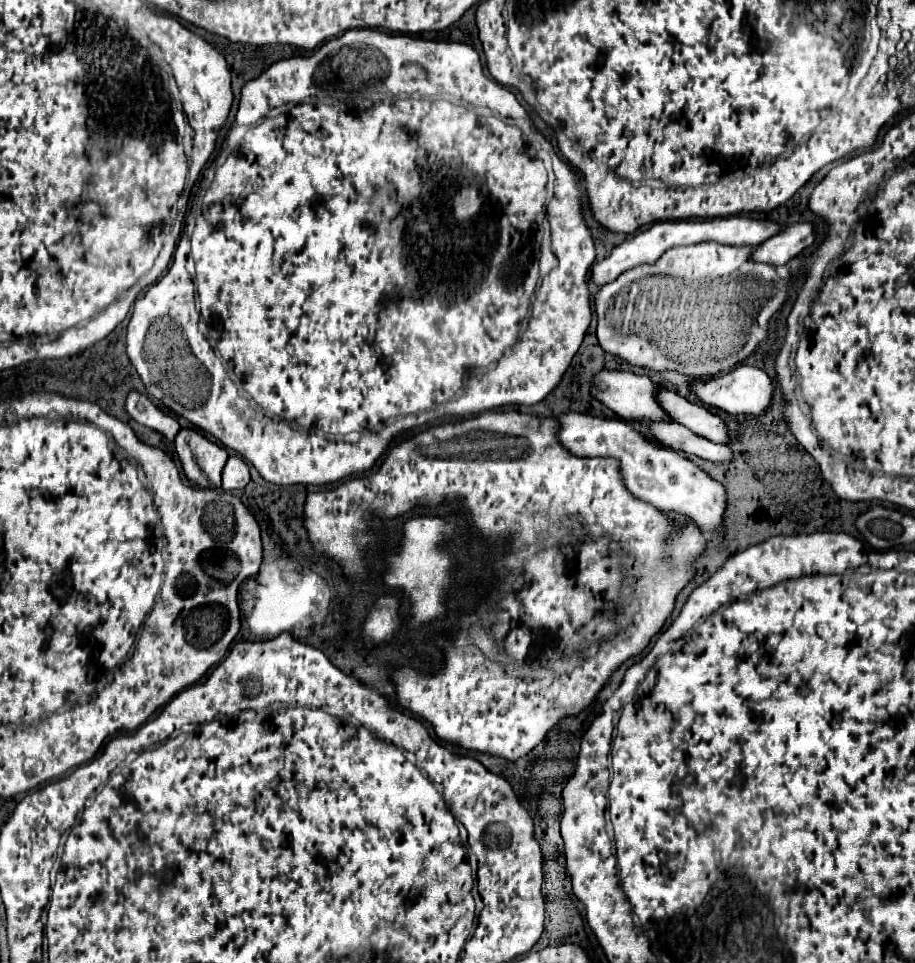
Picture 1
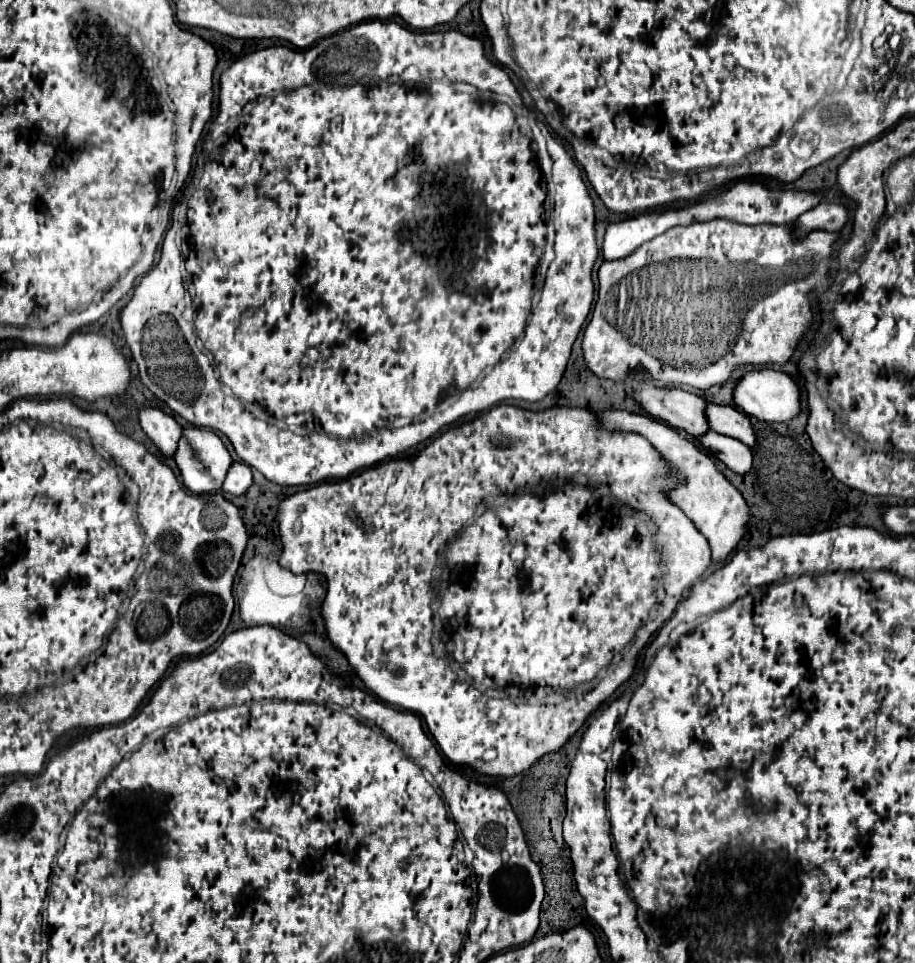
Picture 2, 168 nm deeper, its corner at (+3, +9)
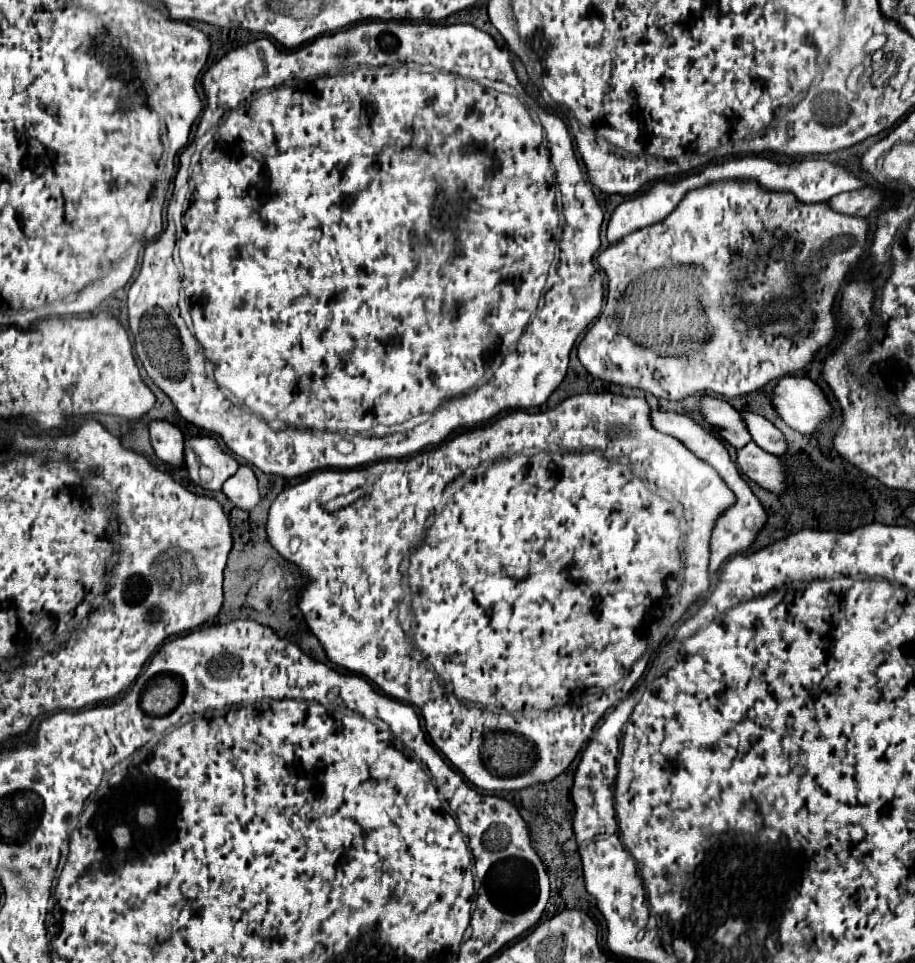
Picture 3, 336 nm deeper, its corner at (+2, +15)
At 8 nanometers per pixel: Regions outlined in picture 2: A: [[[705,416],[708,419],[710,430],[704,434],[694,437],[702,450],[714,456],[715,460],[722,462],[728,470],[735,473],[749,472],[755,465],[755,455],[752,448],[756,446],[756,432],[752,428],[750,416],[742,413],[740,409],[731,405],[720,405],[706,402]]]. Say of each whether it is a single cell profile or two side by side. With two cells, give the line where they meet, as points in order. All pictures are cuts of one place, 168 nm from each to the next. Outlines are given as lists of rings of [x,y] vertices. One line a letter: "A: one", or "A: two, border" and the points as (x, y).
A: two, border (710, 430), (712, 429), (726, 436), (736, 438), (751, 448)

